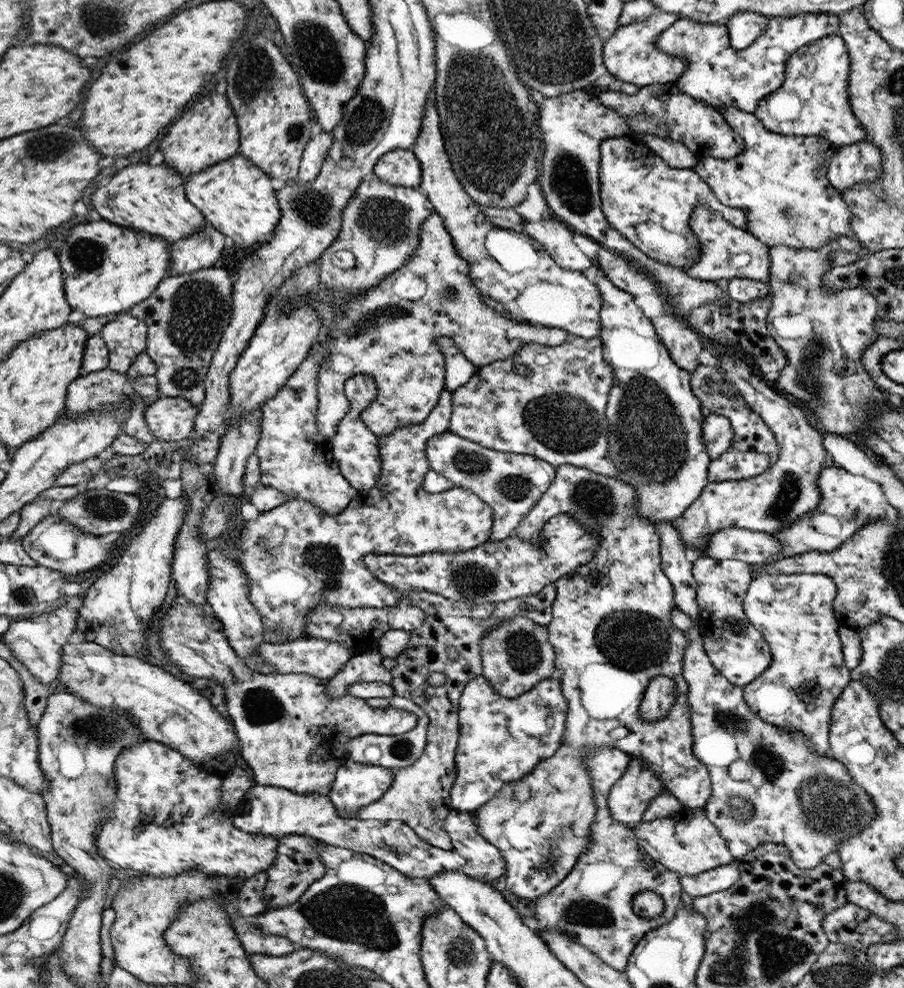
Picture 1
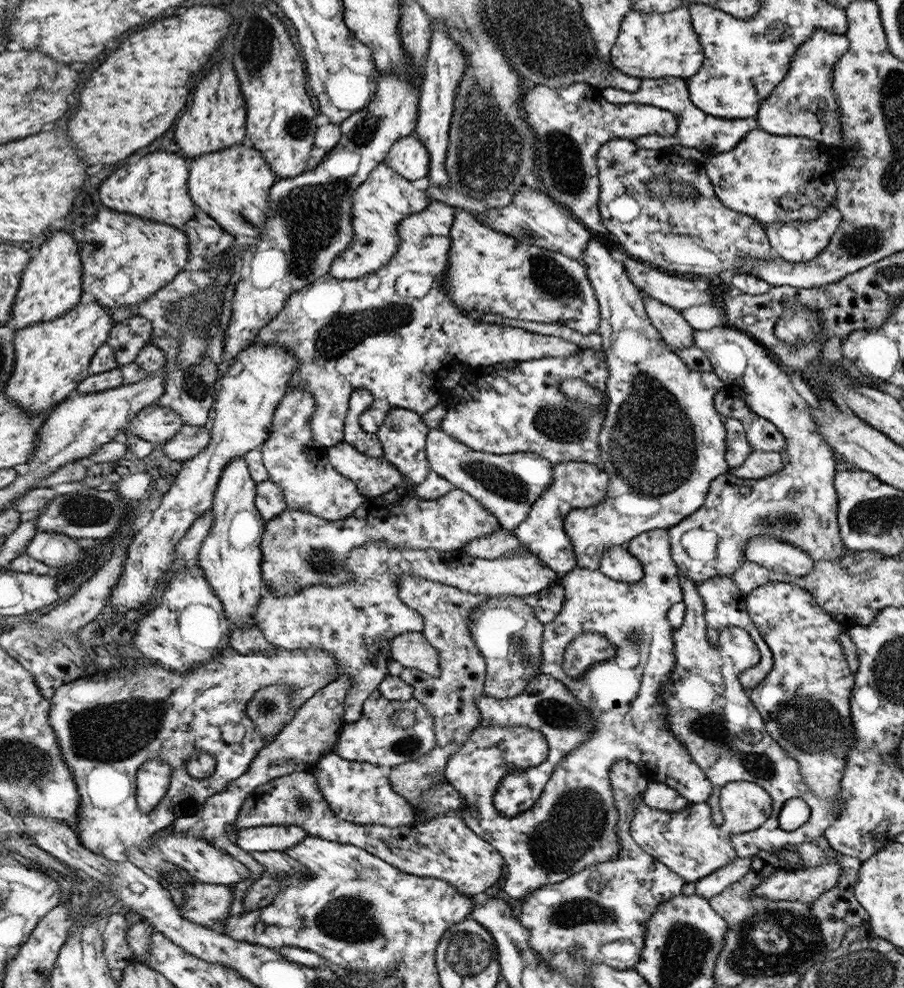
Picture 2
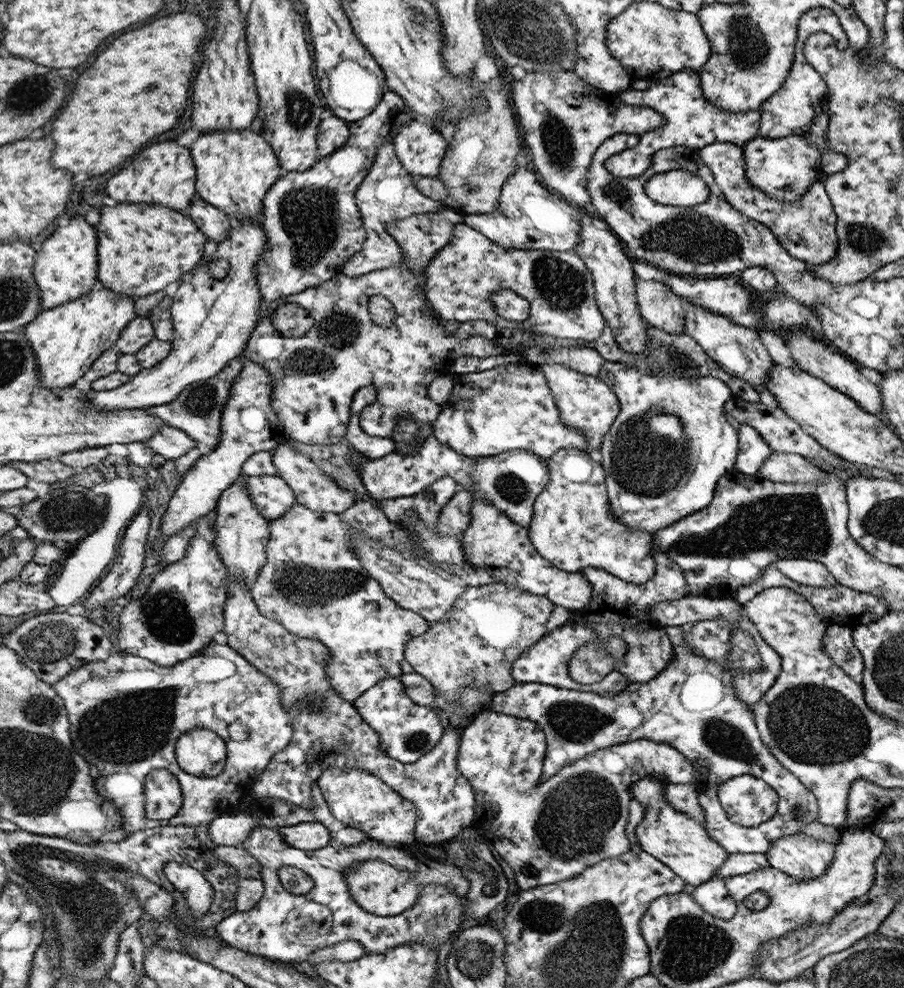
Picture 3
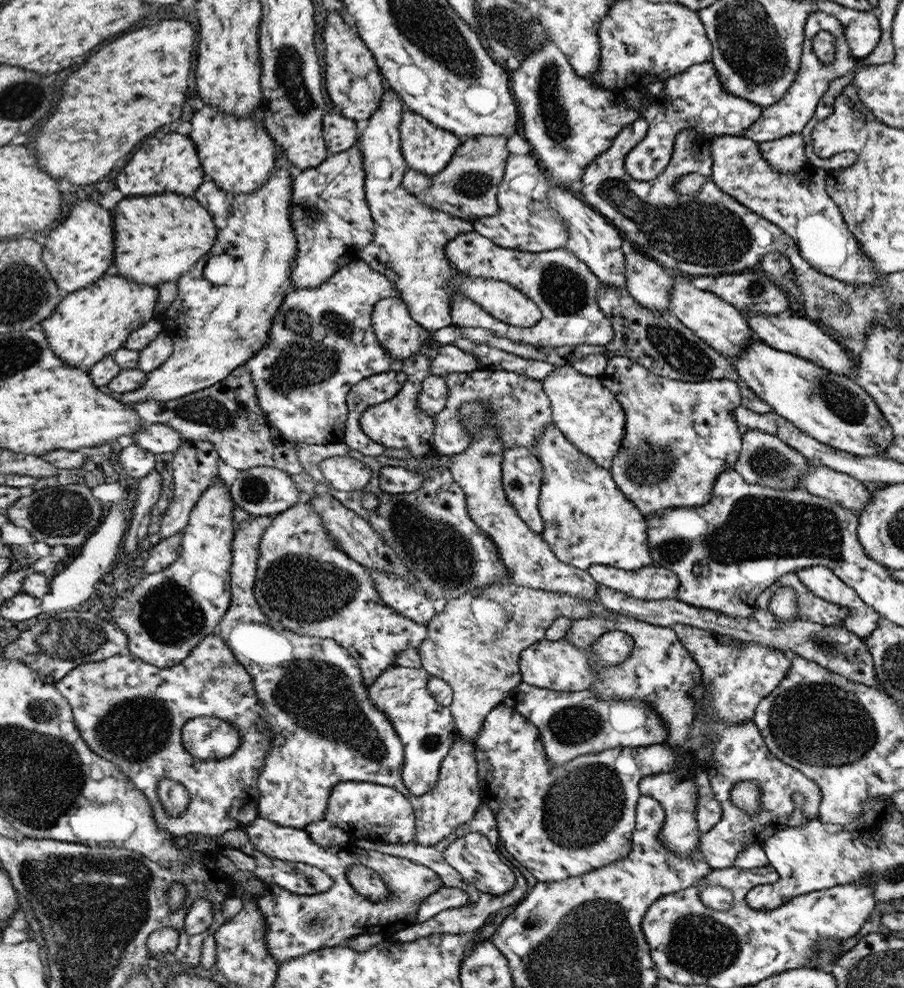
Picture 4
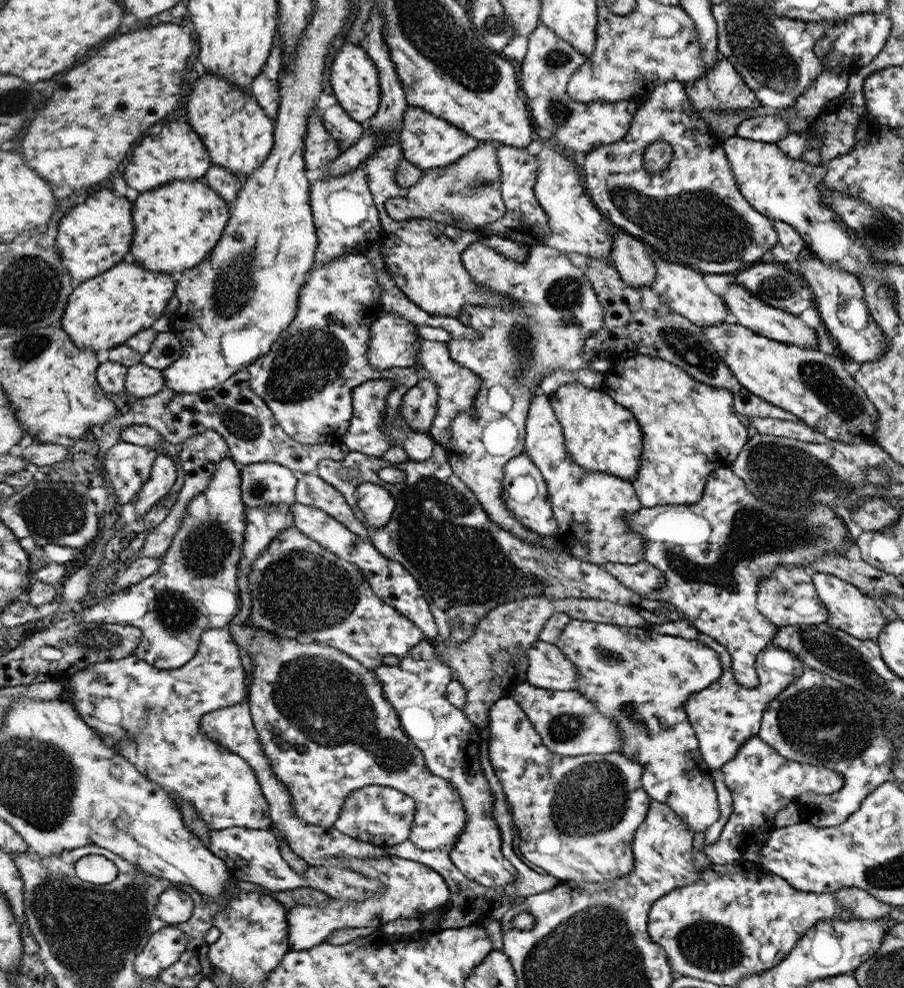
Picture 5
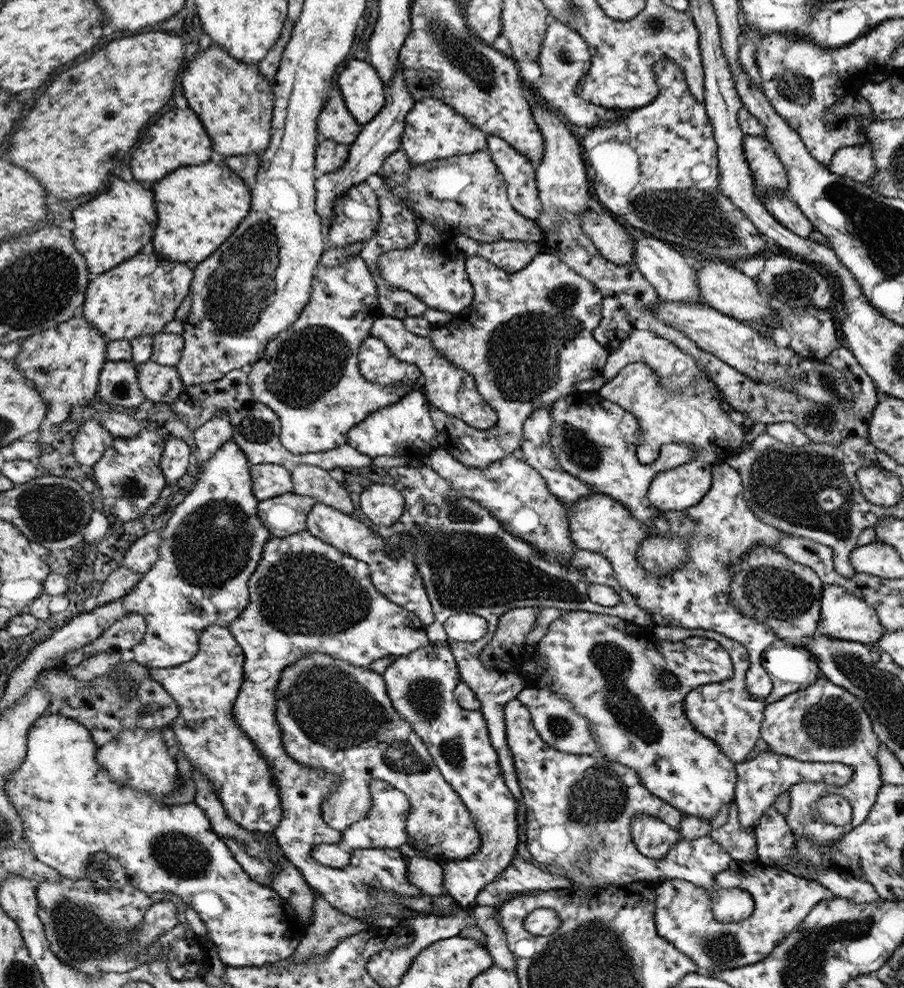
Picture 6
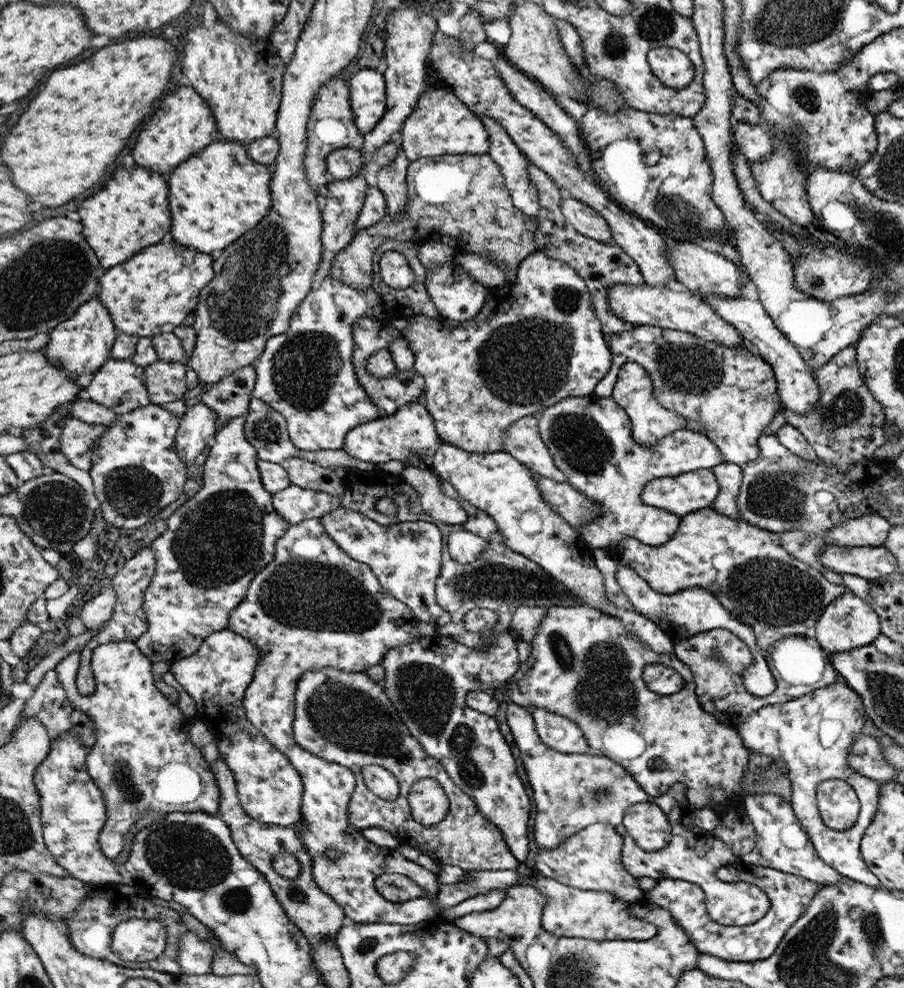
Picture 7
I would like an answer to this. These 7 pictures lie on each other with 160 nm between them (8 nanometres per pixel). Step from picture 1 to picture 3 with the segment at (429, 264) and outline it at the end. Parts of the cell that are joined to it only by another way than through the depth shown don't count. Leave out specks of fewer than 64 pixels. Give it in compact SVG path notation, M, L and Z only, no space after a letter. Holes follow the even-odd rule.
M446 206L437 214L412 215L392 223L388 231L404 249L404 266L388 267L354 278L338 274L318 287L268 305L244 350L244 356L256 363L262 362L262 366L270 371L273 377L273 407L290 439L307 445L324 446L346 442L352 397L359 388L370 385L377 390L377 399L361 412L360 420L361 427L370 436L392 436L397 422L404 417L414 419L419 428L426 422L434 424L441 406L436 406L436 402L428 398L426 384L436 381L434 364L438 364L440 376L445 374L444 362L454 362L459 356L488 358L511 353L539 365L559 362L590 376L597 376L602 370L605 358L584 344L580 347L541 349L532 338L527 337L523 347L506 351L486 337L461 339L454 333L446 333L443 318L431 308L425 294L426 269L434 255L450 242L453 229L463 219L464 215ZM376 295L387 298L396 311L389 327L379 327L369 312L370 299ZM286 301L306 308L314 324L304 336L290 338L288 342L294 342L292 346L283 348L279 345L282 335L272 324L272 317Z

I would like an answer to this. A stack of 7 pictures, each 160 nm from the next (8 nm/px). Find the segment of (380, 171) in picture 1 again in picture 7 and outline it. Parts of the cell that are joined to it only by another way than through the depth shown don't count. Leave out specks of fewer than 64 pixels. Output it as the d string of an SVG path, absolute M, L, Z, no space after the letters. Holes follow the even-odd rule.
M442 89L427 90L421 96L398 138L410 162L445 155L486 155L491 146L484 121L460 98Z

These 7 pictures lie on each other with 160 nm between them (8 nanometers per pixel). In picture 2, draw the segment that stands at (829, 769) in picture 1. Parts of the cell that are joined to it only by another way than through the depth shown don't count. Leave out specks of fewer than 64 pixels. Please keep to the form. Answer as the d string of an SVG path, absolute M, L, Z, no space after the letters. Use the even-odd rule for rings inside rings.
M681 576L684 598L681 600L685 604L685 620L681 627L673 631L675 667L669 676L669 682L661 690L661 702L669 708L669 728L673 730L674 736L682 741L688 751L693 755L700 767L705 771L705 776L713 784L713 792L704 804L711 810L711 817L717 827L722 824L722 812L718 806L718 794L724 784L730 782L746 781L758 784L772 797L772 812L766 822L758 828L758 834L739 833L731 836L733 847L737 851L737 856L750 857L758 854L761 850L776 850L786 845L801 845L804 843L814 843L818 836L825 836L825 830L841 817L843 813L843 796L840 790L835 796L833 807L824 799L817 797L813 789L805 784L801 774L800 764L781 747L777 740L768 734L765 727L764 718L757 707L753 704L749 691L739 679L739 674L748 667L755 665L760 658L760 651L752 637L746 633L744 628L738 626L727 626L720 633L718 649L708 642L708 621L705 619L705 601L702 600L701 593L696 582L690 580L688 576ZM791 798L801 798L810 807L810 818L800 828L787 831L780 828L778 815L782 810L782 805Z

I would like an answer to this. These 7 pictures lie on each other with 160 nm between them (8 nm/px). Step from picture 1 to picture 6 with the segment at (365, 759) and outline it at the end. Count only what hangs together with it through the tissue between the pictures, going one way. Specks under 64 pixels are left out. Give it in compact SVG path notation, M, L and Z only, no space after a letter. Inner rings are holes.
M429 644L418 648L409 655L394 657L392 664L381 675L388 686L388 695L391 697L393 707L397 709L401 717L409 721L413 731L428 745L429 752L434 756L442 777L462 796L480 831L481 848L477 854L470 855L468 860L448 862L443 867L447 894L451 895L459 906L468 908L475 904L477 895L486 884L496 882L499 875L511 869L511 864L517 856L516 796L504 783L504 777L498 766L498 755L492 745L492 736L490 736L483 713L479 710L466 709L454 695L458 684L462 682L462 676L452 649L442 644Z

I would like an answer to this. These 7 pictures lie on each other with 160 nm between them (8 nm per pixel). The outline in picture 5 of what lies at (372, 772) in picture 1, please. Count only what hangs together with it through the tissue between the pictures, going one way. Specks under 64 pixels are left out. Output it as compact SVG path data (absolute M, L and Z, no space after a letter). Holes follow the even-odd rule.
M370 785L354 791L344 801L332 830L346 833L352 839L386 848L408 840L412 834L414 820L416 820L416 802L413 797L399 789Z

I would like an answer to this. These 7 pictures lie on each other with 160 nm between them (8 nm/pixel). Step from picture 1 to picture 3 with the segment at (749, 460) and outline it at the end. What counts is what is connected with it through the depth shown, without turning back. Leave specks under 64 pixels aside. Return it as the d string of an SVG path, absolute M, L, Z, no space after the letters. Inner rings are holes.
M774 451L760 465L759 476L778 483L819 483L827 477L827 472L812 465L802 455Z

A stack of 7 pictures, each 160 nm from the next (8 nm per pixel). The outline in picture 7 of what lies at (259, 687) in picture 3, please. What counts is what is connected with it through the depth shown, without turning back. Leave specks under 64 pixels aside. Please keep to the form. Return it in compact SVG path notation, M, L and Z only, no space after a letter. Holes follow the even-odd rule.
M224 629L211 635L196 654L174 661L169 671L195 700L193 721L206 722L218 740L222 757L235 774L237 792L244 812L262 824L293 826L301 822L305 780L289 757L278 752L266 737L247 719L245 692L261 662L261 649L249 638Z

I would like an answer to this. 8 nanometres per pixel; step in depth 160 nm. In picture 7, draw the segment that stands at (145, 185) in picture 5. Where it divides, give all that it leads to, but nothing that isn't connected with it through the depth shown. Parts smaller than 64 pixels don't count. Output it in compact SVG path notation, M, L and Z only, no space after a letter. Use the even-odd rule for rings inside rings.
M179 86L172 91L170 96L160 102L152 120L139 136L133 152L137 165L162 174L171 173L191 156L221 139L209 102L198 94L194 86Z

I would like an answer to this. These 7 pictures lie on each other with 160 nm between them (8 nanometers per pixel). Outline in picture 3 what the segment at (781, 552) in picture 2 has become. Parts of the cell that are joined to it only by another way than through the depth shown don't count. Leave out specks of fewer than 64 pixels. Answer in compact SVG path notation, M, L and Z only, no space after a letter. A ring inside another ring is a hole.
M778 560L773 566L781 570L790 580L796 581L798 584L816 588L836 587L837 578L826 569L824 564L815 562L814 560Z

